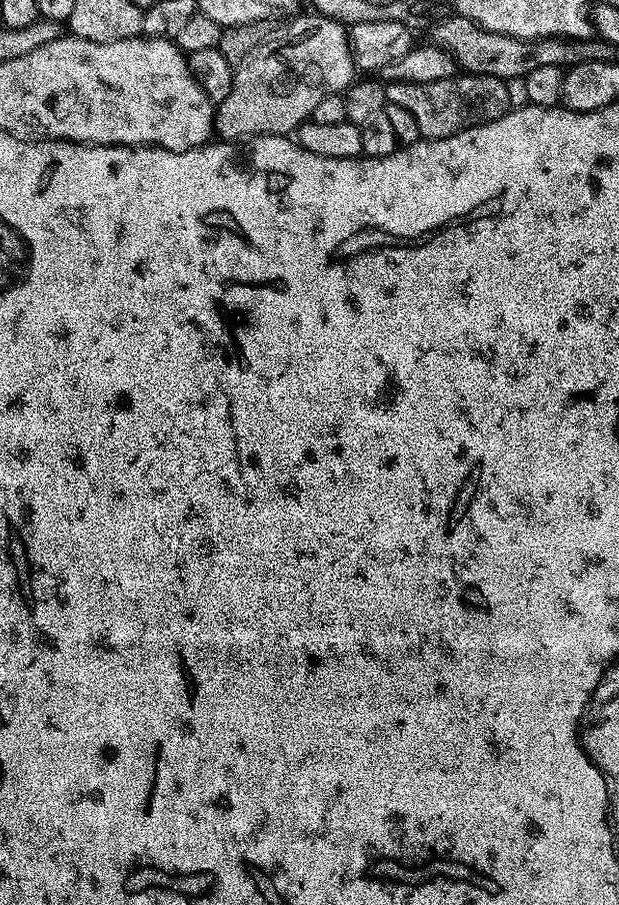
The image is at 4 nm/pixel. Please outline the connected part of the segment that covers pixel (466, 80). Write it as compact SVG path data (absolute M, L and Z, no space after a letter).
M457 74L442 78L442 82L402 82L391 81L387 85L388 103L402 106L418 122L421 137L426 140L441 140L456 136L462 130L473 128L486 122L494 122L510 111L510 94L505 81L493 76Z

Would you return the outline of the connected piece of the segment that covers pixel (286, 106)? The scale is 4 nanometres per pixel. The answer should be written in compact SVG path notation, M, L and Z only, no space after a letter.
M300 14L284 33L273 35L235 69L230 94L215 105L214 132L221 141L243 142L253 136L288 136L314 114L322 98L339 96L357 79L348 28L325 16Z

